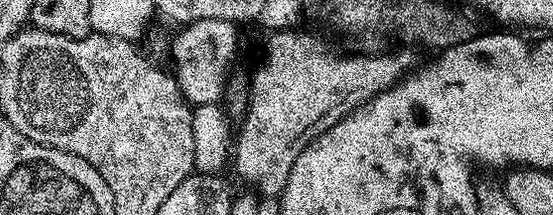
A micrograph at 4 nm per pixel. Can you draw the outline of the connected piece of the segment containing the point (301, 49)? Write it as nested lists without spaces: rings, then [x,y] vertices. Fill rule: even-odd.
[[[300,30],[269,35],[272,37],[264,48],[264,61],[252,80],[252,98],[248,102],[244,126],[241,130],[239,128],[238,141],[234,146],[237,174],[248,183],[245,185],[251,186],[261,197],[280,197],[284,193],[286,178],[290,178],[290,170],[294,170],[294,162],[298,162],[298,154],[302,154],[302,150],[306,150],[310,142],[314,142],[317,136],[336,125],[354,109],[360,108],[366,101],[392,88],[413,67],[412,56],[408,53],[411,51],[408,50],[344,54],[318,36],[296,31]]]

